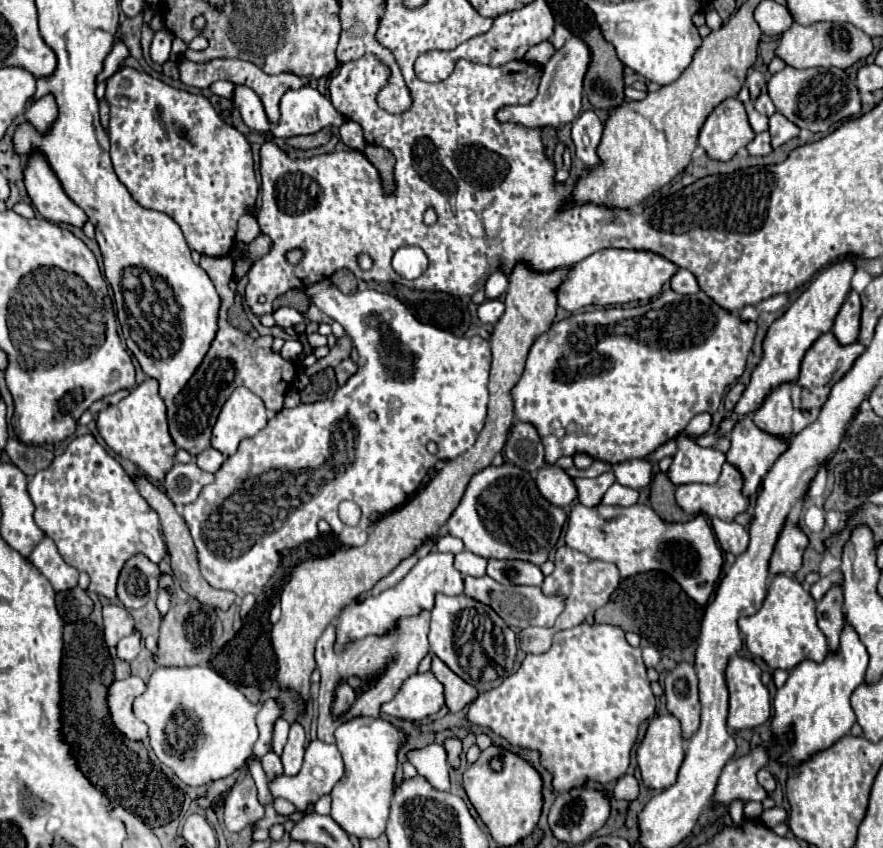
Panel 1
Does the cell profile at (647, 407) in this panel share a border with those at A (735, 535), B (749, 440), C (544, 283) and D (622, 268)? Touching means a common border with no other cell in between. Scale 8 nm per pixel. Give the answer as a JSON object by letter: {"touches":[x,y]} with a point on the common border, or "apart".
{"A":"apart","B":"apart","C":{"touches":[523,370]},"D":{"touches":[655,296]}}

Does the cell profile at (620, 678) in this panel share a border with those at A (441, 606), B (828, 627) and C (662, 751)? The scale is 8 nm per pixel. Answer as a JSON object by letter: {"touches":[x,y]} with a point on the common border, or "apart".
{"A":{"touches":[497,686]},"B":"apart","C":{"touches":[635,747]}}

